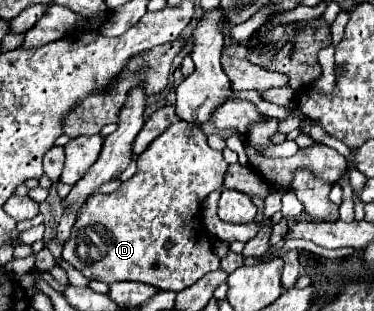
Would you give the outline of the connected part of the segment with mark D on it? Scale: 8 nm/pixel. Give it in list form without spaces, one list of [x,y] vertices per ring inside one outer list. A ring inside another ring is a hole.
[[[178,120],[138,156],[138,170],[128,182],[112,194],[90,198],[86,212],[76,218],[62,258],[86,278],[106,284],[132,280],[174,292],[192,286],[220,266],[200,218],[200,202],[212,190],[224,188],[226,170],[226,160],[208,146],[202,128]]]

